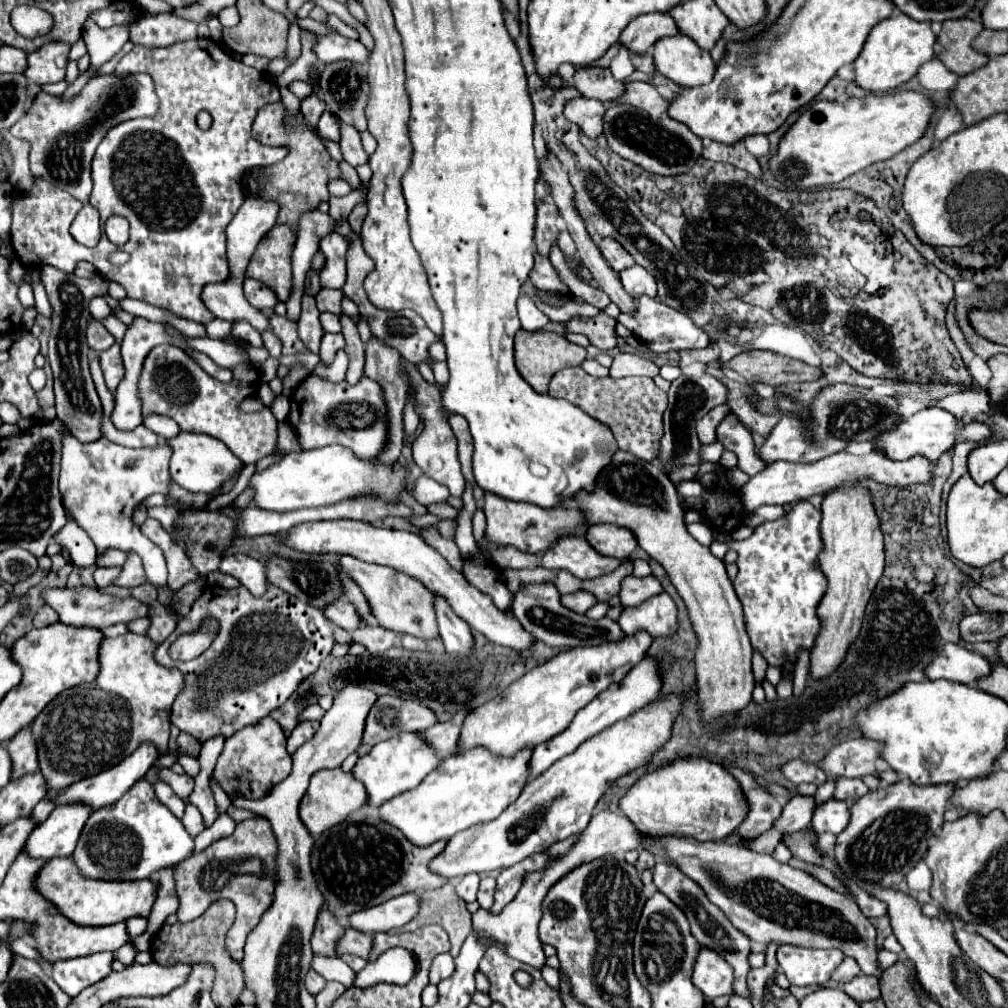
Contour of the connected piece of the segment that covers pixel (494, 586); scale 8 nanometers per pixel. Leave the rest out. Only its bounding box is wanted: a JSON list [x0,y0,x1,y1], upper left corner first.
[464,562,512,610]

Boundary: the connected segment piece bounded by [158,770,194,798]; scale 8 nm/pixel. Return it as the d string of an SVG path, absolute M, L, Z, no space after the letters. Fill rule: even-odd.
M160 770L160 772L158 772L158 778L160 778L162 782L166 780L166 784L168 784L180 798L188 798L190 792L194 790L194 778L188 776L188 774L178 776L178 774L174 774L174 772L166 772L166 778L164 778L164 770Z

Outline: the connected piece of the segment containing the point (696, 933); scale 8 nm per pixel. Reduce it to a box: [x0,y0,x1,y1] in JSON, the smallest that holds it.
[652,862,750,998]

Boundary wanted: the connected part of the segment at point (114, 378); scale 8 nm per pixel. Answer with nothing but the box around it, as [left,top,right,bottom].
[100,344,124,394]

